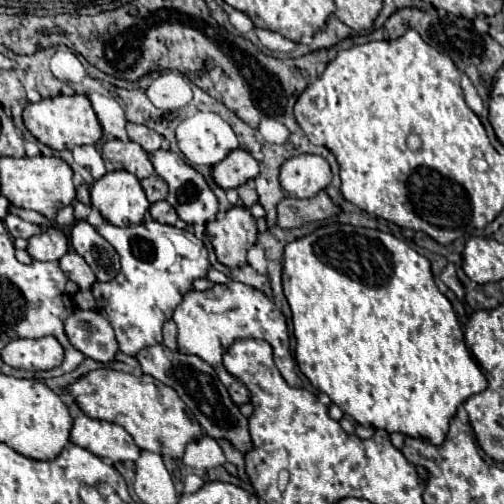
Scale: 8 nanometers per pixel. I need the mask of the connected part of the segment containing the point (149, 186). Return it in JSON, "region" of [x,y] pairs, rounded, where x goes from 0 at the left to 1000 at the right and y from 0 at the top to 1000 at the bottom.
{"region":[[[300,347],[300,351],[284,355],[280,367],[284,367],[284,379],[292,383],[292,395],[300,403],[323,399],[331,391],[331,363],[319,351],[312,351],[312,347]]]}

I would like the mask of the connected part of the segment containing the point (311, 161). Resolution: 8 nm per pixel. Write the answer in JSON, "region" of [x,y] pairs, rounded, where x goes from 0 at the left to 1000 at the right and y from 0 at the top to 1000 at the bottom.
{"region":[[[585,308],[558,327],[558,375],[585,395],[613,395],[641,379],[657,359],[657,331],[637,308]]]}

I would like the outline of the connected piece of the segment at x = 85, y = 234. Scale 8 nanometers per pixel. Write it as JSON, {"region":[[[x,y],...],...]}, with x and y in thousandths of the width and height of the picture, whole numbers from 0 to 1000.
{"region":[[[153,438],[141,454],[141,490],[173,518],[192,546],[192,558],[224,554],[240,526],[224,486],[196,466],[196,458],[173,438]]]}

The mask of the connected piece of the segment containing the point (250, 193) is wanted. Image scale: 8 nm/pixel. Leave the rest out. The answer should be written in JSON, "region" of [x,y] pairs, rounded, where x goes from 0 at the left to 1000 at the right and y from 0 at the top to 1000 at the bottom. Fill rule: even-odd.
{"region":[[[486,363],[486,367],[470,371],[470,383],[474,383],[474,395],[478,395],[478,403],[486,411],[498,411],[498,407],[506,407],[514,399],[514,387],[510,387],[502,363]]]}

